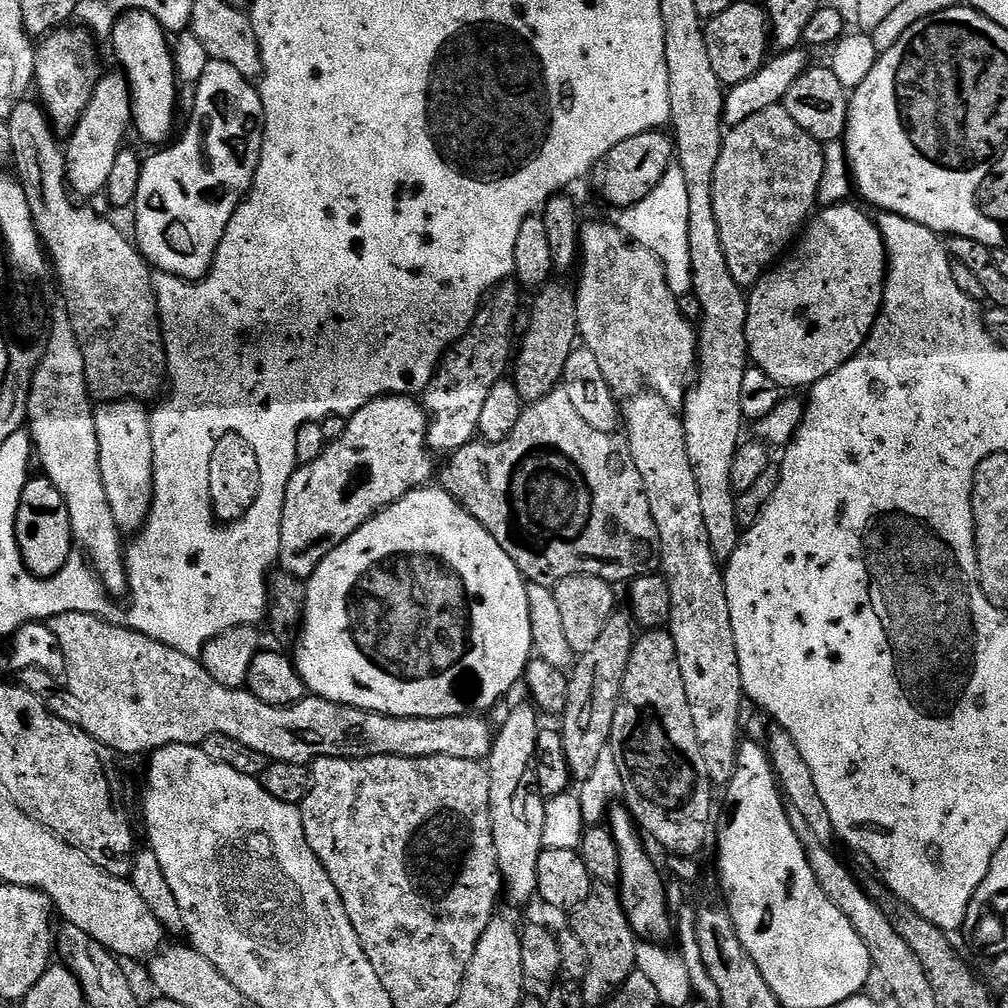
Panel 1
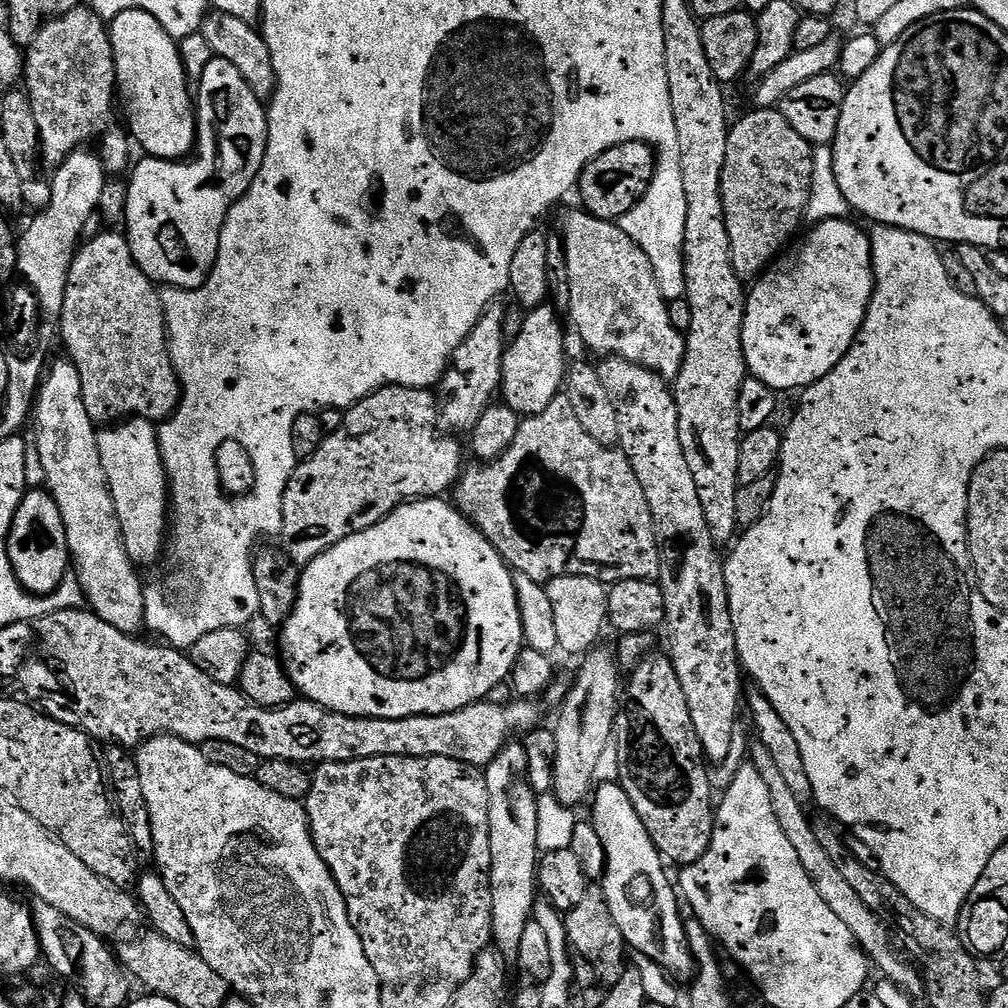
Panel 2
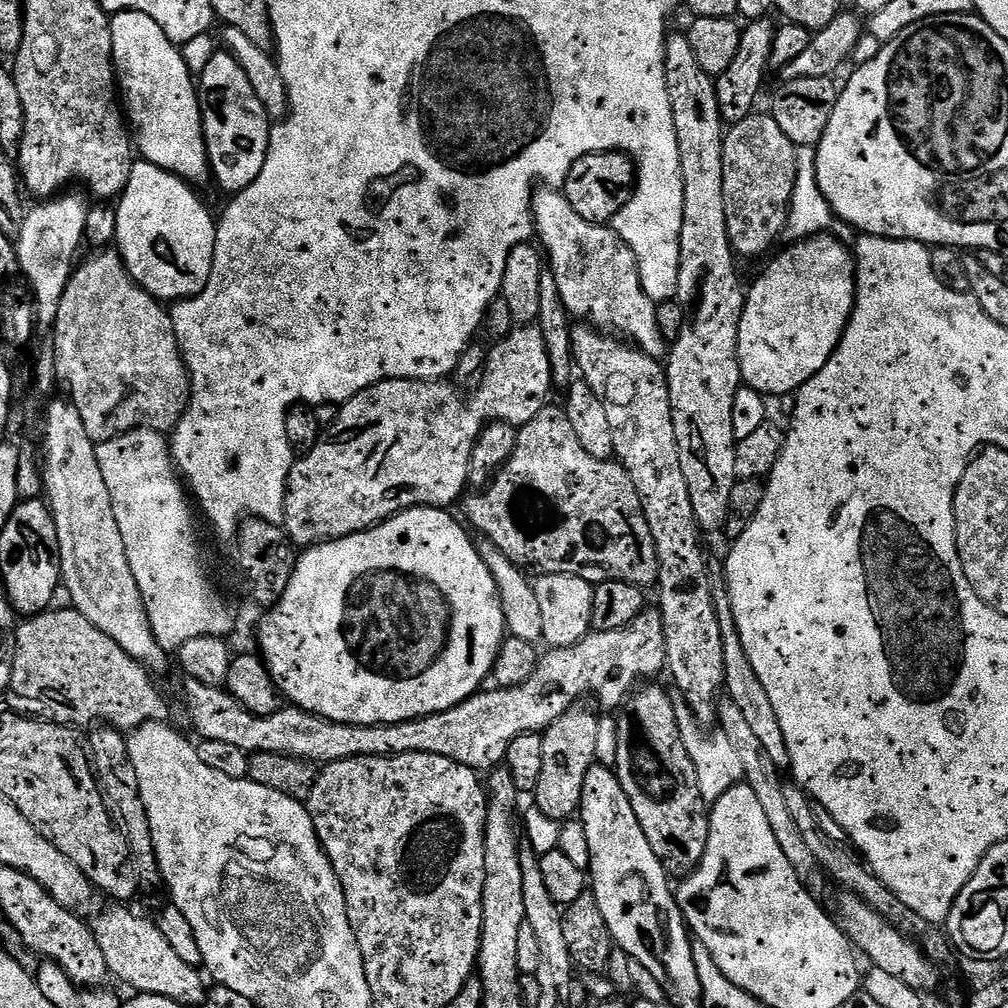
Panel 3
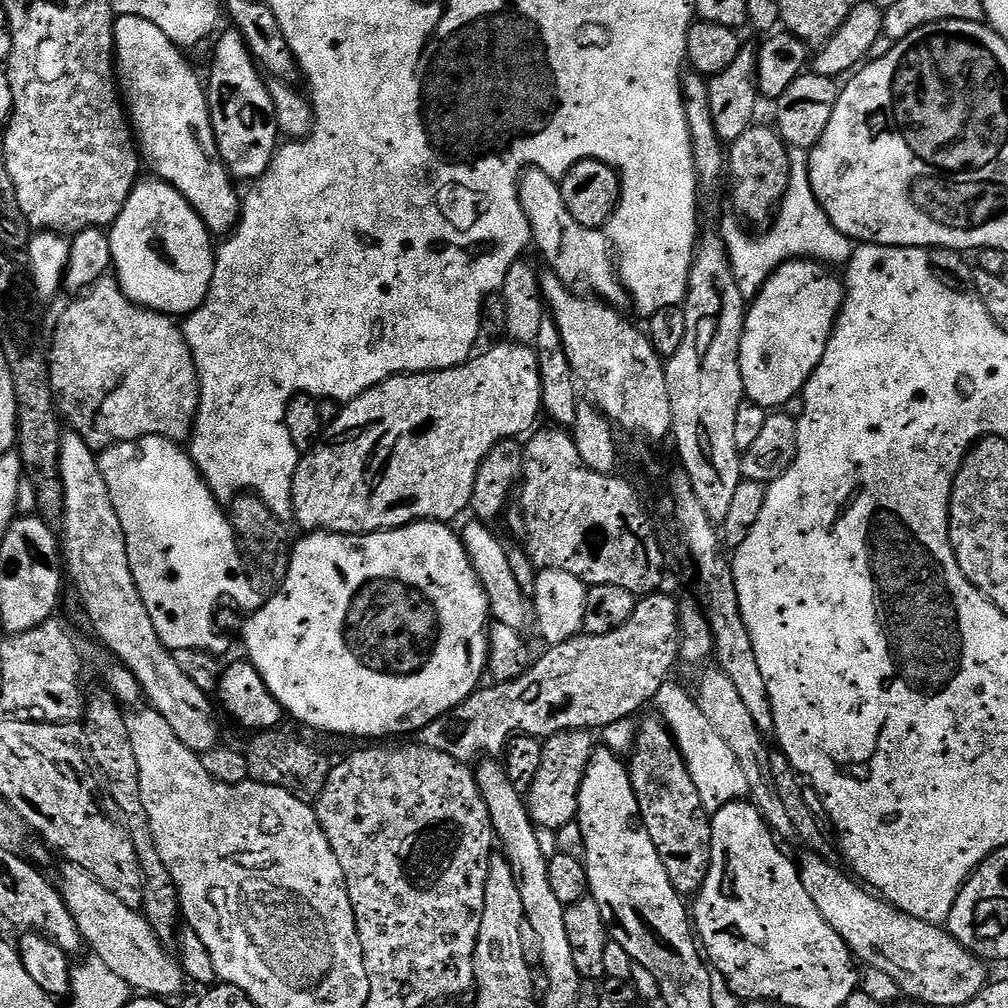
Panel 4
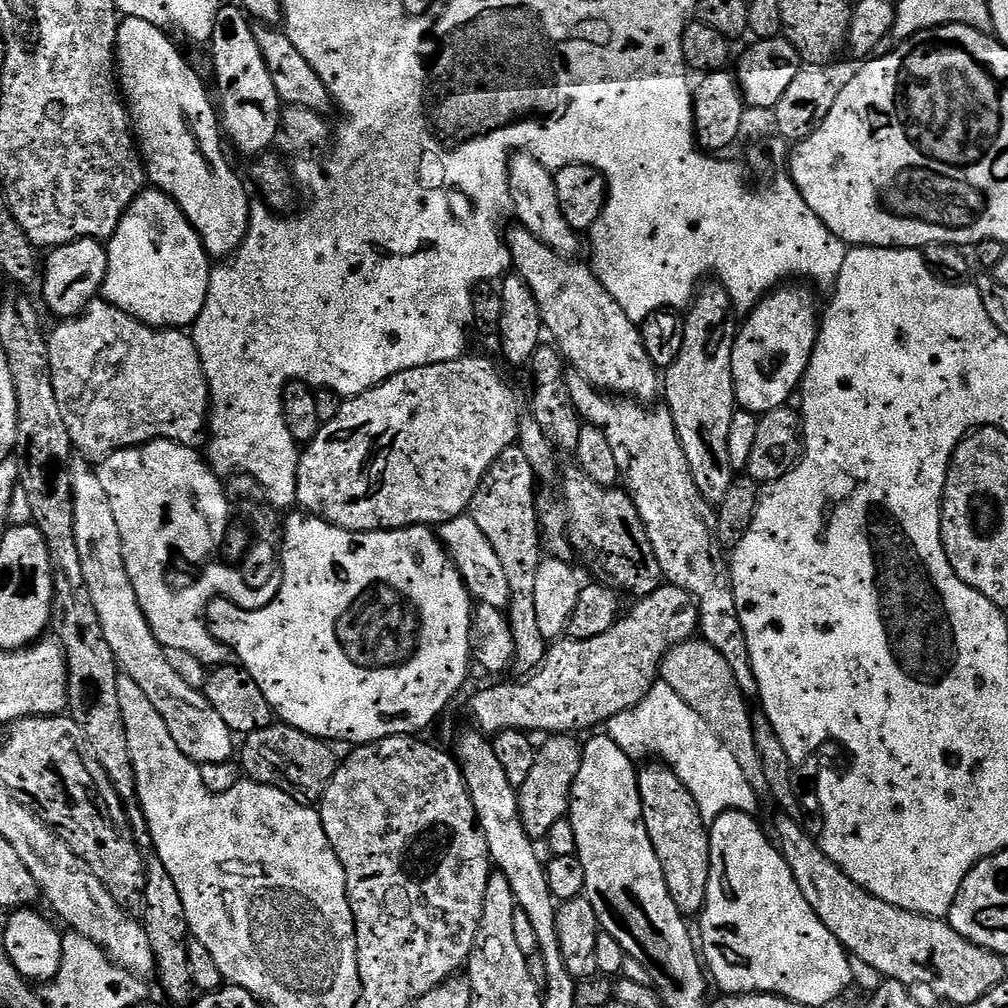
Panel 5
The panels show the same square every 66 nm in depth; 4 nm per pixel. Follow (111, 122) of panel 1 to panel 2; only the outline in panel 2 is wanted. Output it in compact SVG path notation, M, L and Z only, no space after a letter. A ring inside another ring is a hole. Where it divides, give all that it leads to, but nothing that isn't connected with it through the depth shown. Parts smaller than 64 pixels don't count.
M76 149L55 169L54 178L51 177L51 201L44 209L41 209L28 228L19 235L17 248L19 250L19 266L17 271L32 284L33 293L43 306L46 314L47 327L58 332L61 328L62 306L65 305L66 286L69 282L69 270L73 258L78 251L83 234L92 216L95 217L100 207L102 191L108 181L108 172L104 166L103 159L96 153L88 152L89 149Z

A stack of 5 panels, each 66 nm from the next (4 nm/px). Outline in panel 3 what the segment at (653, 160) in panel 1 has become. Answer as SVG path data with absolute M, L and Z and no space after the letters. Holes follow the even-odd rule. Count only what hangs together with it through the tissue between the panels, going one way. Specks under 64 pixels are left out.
M605 152L594 156L583 156L570 170L563 181L562 191L570 206L582 214L582 218L596 224L607 225L632 202L638 183L638 168L631 156L623 152Z

